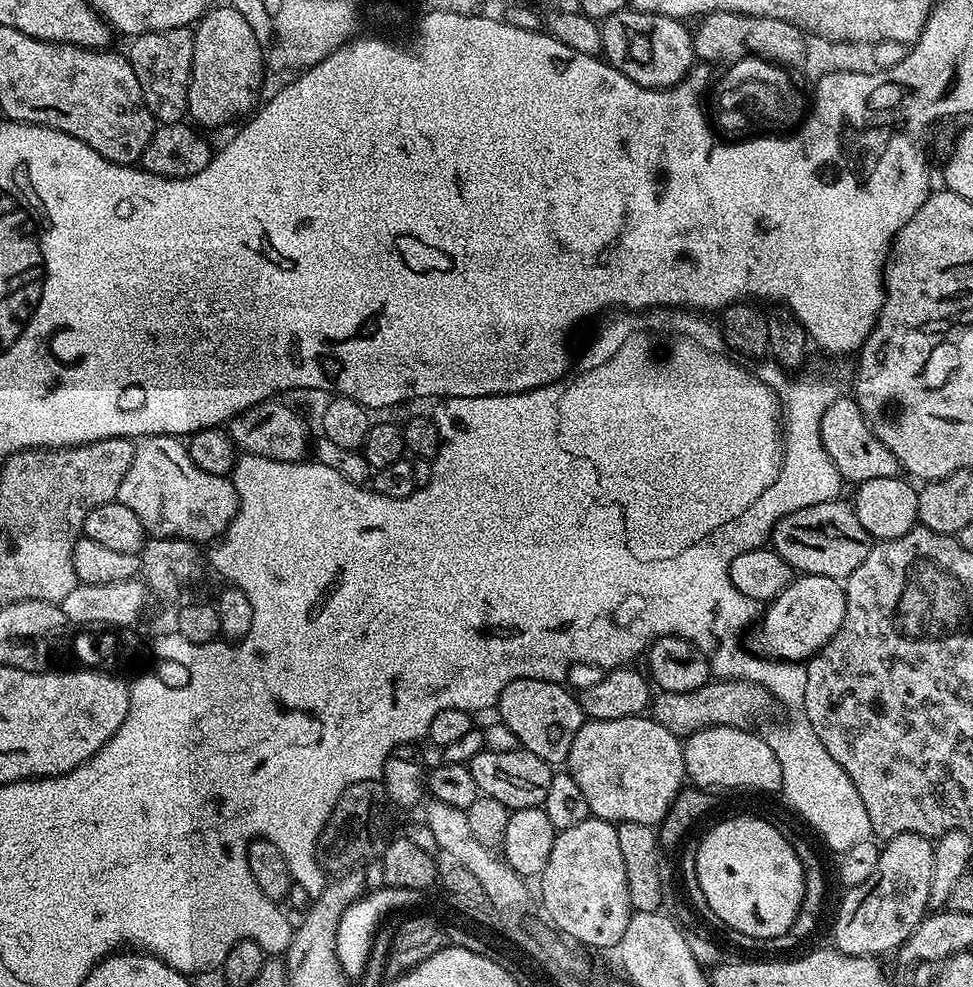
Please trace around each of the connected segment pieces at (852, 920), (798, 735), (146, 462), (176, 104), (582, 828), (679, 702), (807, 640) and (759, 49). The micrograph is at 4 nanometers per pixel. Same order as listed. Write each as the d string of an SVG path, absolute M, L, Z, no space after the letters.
M913 832L891 837L881 847L874 874L843 893L832 924L831 943L836 951L873 958L883 957L883 952L895 953L929 911L933 870L934 844L929 837Z
M803 718L797 720L793 728L780 724L766 732L770 750L774 750L782 770L782 796L833 848L833 853L839 854L854 846L854 842L862 842L872 836L870 818L866 818L866 806L862 806L862 798L858 798L858 790L854 790L854 782L850 782L846 770L830 758L808 721Z
M146 436L136 444L118 500L138 514L138 522L149 537L190 540L200 546L207 540L219 541L240 508L231 479L198 470L187 447L174 436Z
M191 27L141 32L126 55L142 86L142 98L160 124L179 124L188 116L188 95L194 62L194 32Z
M589 818L578 822L578 826L570 826L570 830L557 832L554 850L550 850L550 862L546 862L546 870L538 877L538 884L538 899L543 911L567 939L589 950L612 950L617 947L634 909L626 886L626 865L622 862L622 850L618 846L613 821Z
M710 680L698 690L655 693L650 702L650 716L660 726L681 740L700 729L714 725L730 725L732 728L750 728L764 716L773 712L776 701L764 688L745 680Z
M800 574L765 608L751 629L751 651L765 658L807 662L834 638L842 618L846 618L844 584L834 578Z
M711 12L709 16L699 21L700 29L695 29L692 37L692 51L708 64L736 64L739 60L749 58L767 60L785 70L800 70L803 59L806 58L806 34L798 26L790 22L782 22L778 18L762 18L761 16L742 16L733 12Z

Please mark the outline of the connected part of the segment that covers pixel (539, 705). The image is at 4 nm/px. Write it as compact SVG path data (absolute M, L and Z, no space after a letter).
M522 678L510 682L502 690L499 708L499 723L510 726L520 747L553 766L563 765L567 761L570 746L574 746L578 730L586 723L579 699L563 683L551 680Z

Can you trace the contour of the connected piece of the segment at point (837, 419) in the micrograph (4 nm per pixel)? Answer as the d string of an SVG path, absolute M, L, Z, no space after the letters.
M841 395L832 401L832 405L822 414L820 437L826 454L834 462L841 481L858 486L870 478L890 478L900 476L902 469L898 458L879 440L866 422L862 410L851 395Z

